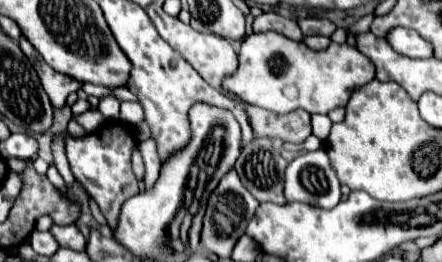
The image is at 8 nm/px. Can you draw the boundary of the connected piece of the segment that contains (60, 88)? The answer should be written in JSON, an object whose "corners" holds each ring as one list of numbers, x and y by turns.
{"corners":[[20,37,20,49,24,51,24,55,32,61,40,81,42,81,42,87,44,91,48,93,50,101,54,103,54,107,60,107,66,103,66,97,72,93,72,91,78,91,82,87,80,81,74,81,72,77,64,75,64,73,58,73,54,71,50,65,46,65,46,61,40,57,40,53,28,43,26,37]]}

